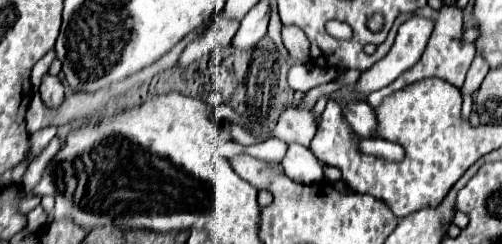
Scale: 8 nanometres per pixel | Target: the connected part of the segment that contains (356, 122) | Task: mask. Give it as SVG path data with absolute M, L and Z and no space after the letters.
M354 103L354 107L346 111L346 119L360 137L376 137L378 117L368 103Z

